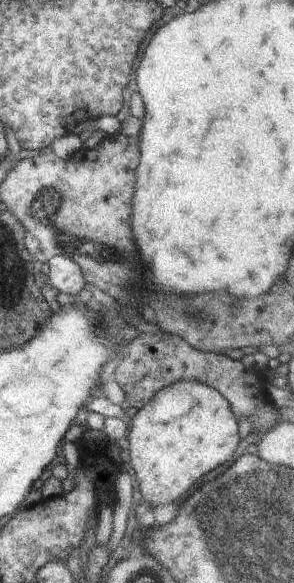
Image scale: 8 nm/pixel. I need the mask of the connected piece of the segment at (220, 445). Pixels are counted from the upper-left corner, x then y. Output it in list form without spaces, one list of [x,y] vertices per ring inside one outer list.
[[[184,378],[159,389],[144,407],[131,413],[129,448],[124,457],[131,471],[136,494],[154,508],[178,501],[202,475],[230,461],[240,443],[238,419],[229,401],[213,387],[194,378]]]

